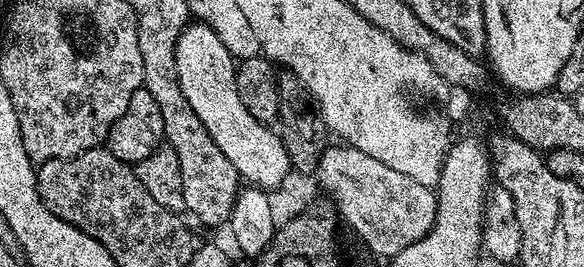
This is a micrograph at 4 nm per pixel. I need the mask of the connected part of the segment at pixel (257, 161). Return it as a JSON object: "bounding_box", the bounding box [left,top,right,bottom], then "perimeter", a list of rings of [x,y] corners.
{"bounding_box":[176,22,290,190],"perimeter":[[[199,22],[189,23],[176,40],[176,81],[180,83],[186,102],[190,102],[190,110],[198,114],[198,122],[206,126],[210,138],[222,150],[222,154],[230,158],[236,171],[249,185],[265,190],[275,190],[280,188],[290,175],[288,147],[280,141],[279,135],[269,125],[258,122],[258,118],[254,118],[254,114],[250,114],[250,110],[242,106],[242,98],[238,98],[236,85],[237,67],[237,61],[230,54],[230,50],[222,46],[222,38],[218,38],[218,34],[210,30],[210,26]]]}

